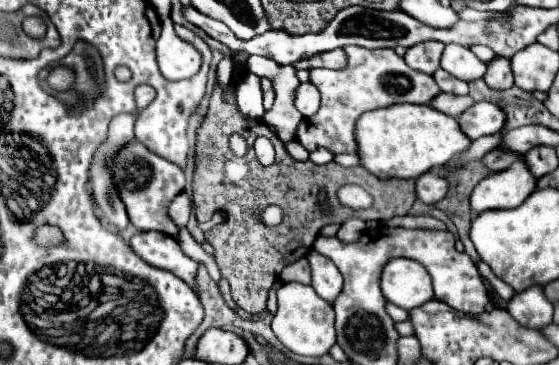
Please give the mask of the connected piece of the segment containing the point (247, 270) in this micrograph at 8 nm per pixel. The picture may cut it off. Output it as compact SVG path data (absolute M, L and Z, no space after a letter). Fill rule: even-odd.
M216 85L214 87L214 93L212 93L212 99L210 99L210 109L208 109L208 117L204 121L204 125L200 127L198 131L198 147L196 147L196 161L198 161L198 167L194 171L194 213L196 213L196 219L198 221L208 221L216 211L222 211L226 215L226 221L212 227L206 235L206 241L214 247L216 251L216 263L220 267L220 273L222 277L230 283L230 289L232 289L232 299L236 301L236 305L248 313L260 313L266 309L266 299L268 299L268 291L272 287L272 283L280 277L280 271L284 269L284 265L304 257L310 249L312 249L312 243L318 235L318 231L328 225L328 223L338 223L342 225L346 219L352 219L352 217L358 217L362 221L386 221L390 217L396 217L396 215L406 215L412 207L412 203L416 201L416 195L414 195L414 181L412 179L378 179L374 177L372 173L368 173L366 169L362 167L342 167L338 163L328 163L328 165L316 165L312 161L304 161L304 163L298 163L294 161L286 149L284 149L284 143L274 135L274 131L264 123L264 121L246 121L240 113L238 113L238 107L236 107L236 99L234 99L234 93L232 89L228 89L226 93ZM232 133L238 133L246 139L248 143L248 153L244 157L238 157L232 153L230 149L230 135ZM256 137L268 137L272 143L274 143L274 149L276 149L276 161L274 165L270 167L264 167L258 163L256 155L254 155L254 141ZM346 183L356 183L360 187L364 187L372 197L374 197L374 207L366 209L366 211L352 211L348 207L342 207L338 197L336 197L336 191L346 185ZM320 189L326 189L328 191L328 199L330 199L330 205L332 205L332 215L326 217L324 213L320 213L320 205L318 205L318 191ZM268 205L278 205L282 211L284 211L284 219L278 227L264 227L260 221L258 221L258 215L262 209L266 209Z

